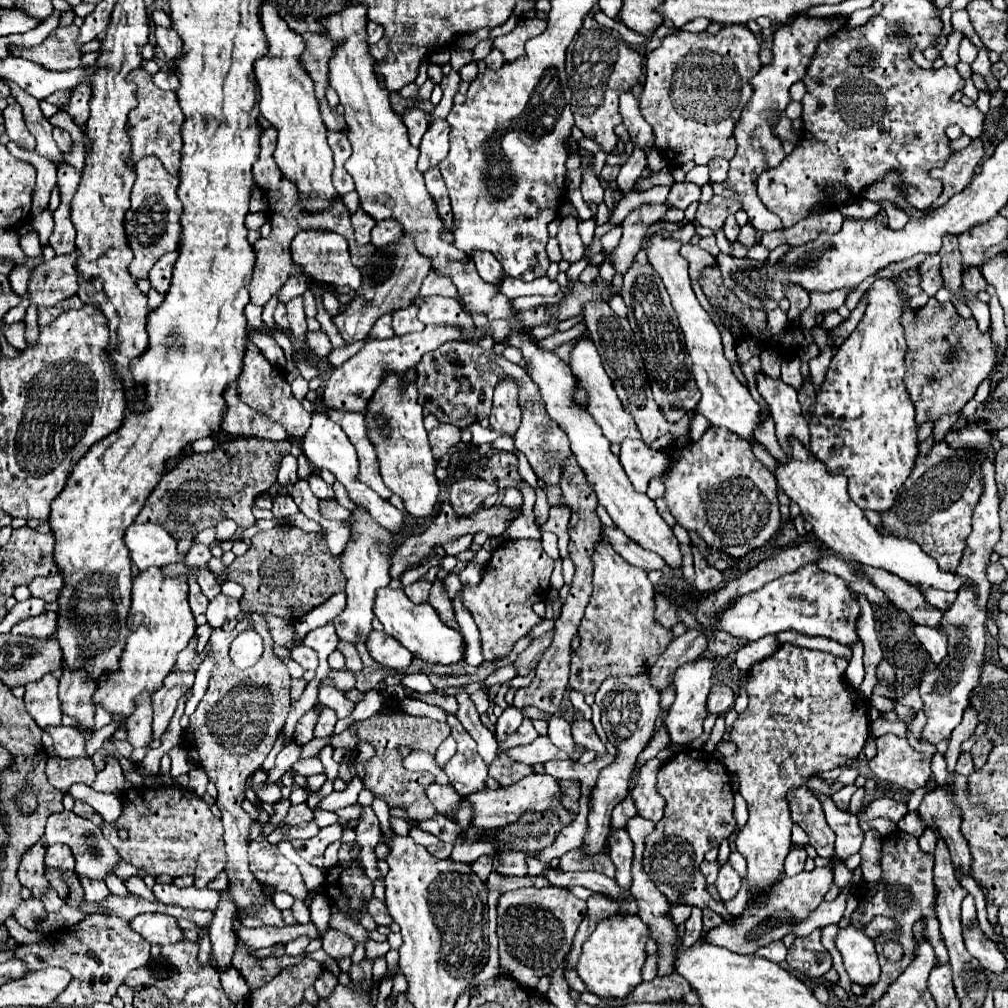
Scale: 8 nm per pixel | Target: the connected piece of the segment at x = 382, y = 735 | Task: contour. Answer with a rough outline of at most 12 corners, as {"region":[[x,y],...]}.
{"region":[[412,715],[356,721],[374,745],[364,787],[416,821],[436,815],[428,773],[408,773],[398,745],[436,753],[446,723]]}

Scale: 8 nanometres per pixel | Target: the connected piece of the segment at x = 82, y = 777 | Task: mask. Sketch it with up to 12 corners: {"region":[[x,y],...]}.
{"region":[[48,755],[46,775],[52,787],[67,794],[70,785],[92,785],[96,773],[88,757]]}

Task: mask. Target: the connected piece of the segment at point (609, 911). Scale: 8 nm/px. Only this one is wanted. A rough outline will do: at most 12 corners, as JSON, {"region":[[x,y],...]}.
{"region":[[594,893],[588,913],[578,927],[566,965],[576,967],[580,945],[592,935],[598,921],[616,913],[616,901]]}

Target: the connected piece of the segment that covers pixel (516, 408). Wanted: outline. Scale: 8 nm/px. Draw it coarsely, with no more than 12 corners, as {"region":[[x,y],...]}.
{"region":[[502,379],[494,389],[490,425],[502,435],[520,427],[518,385]]}

